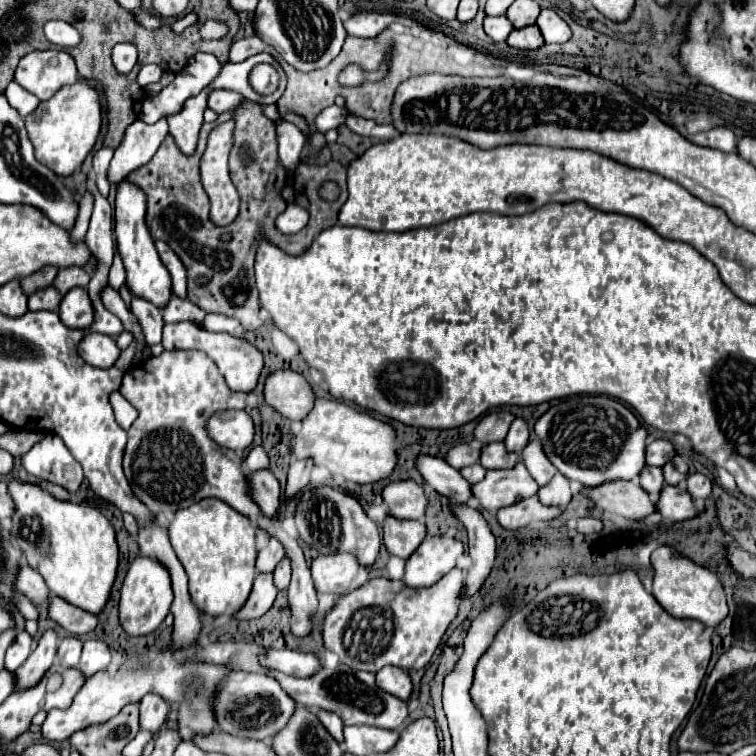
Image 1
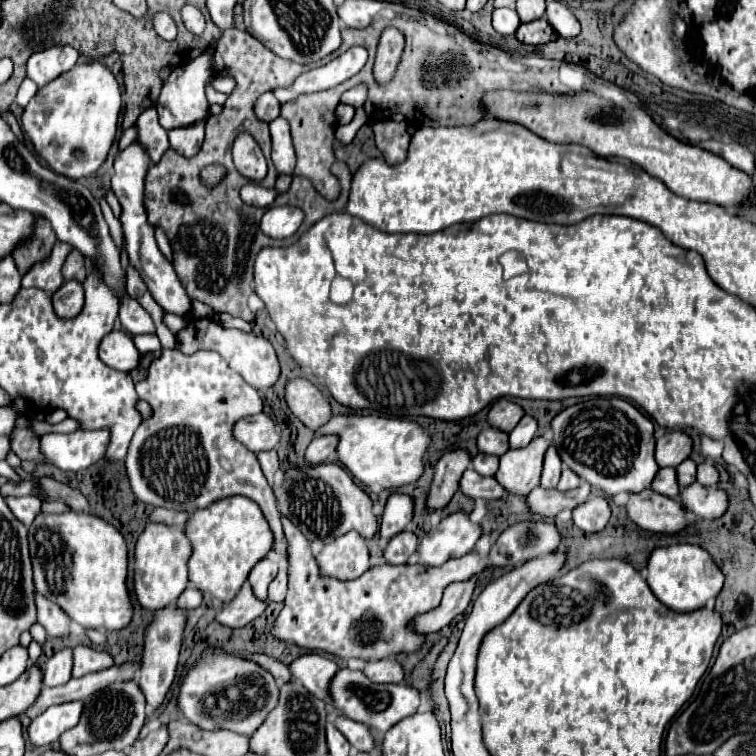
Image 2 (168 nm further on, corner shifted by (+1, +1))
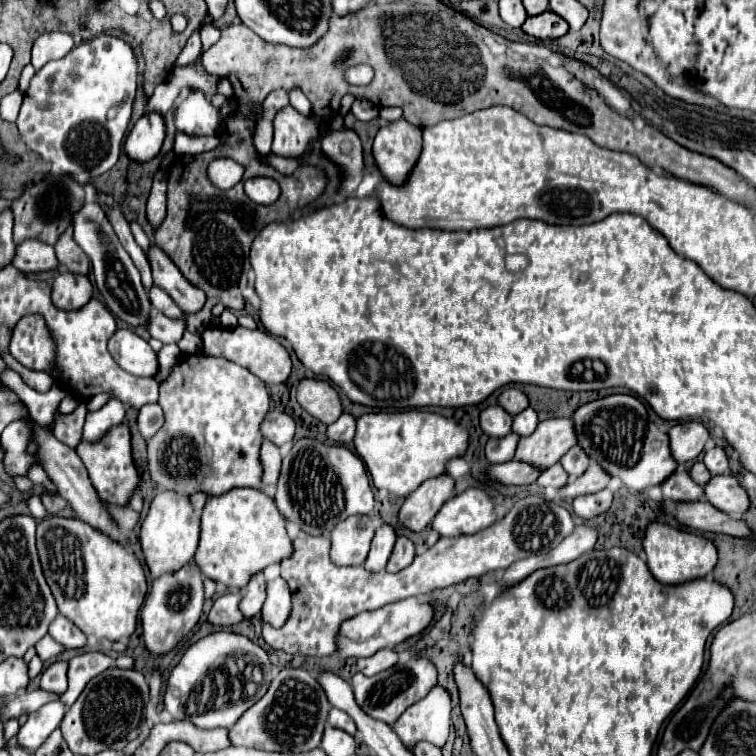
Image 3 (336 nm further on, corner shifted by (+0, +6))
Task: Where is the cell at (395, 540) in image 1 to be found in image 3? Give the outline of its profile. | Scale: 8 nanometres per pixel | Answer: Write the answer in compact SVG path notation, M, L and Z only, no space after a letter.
M399 536L397 542L395 542L395 548L393 548L393 554L391 554L391 558L389 558L387 566L385 566L385 570L387 572L399 572L405 566L409 566L413 562L413 558L415 558L413 542L409 538L405 538L405 536Z

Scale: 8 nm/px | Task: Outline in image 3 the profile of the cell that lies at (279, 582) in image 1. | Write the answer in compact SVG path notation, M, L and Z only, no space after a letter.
M275 578L267 582L267 600L261 608L261 618L265 624L275 628L283 626L291 614L291 592L283 578Z

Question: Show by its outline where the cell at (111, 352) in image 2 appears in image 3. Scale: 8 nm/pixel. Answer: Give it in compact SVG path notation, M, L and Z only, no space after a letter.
M129 328L117 330L111 336L109 352L111 352L113 360L129 374L155 376L159 370L157 352L153 352L153 348L147 344L147 340L143 340Z

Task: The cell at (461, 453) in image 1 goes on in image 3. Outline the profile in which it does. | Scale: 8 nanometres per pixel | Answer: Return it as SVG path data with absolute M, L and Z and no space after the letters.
M443 474L443 478L431 478L423 482L411 498L405 498L397 518L399 524L411 532L421 532L435 518L441 506L449 500L453 490L453 478Z

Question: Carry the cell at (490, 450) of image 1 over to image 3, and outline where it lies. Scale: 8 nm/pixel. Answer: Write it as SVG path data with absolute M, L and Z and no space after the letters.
M499 404L487 406L481 412L481 430L489 436L505 436L511 432L511 422L513 416L507 414L507 410L503 410Z

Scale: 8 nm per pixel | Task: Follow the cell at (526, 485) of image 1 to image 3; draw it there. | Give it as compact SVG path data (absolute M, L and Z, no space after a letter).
M551 418L539 422L533 434L519 440L515 458L549 468L557 464L575 444L575 428L571 426L571 418Z

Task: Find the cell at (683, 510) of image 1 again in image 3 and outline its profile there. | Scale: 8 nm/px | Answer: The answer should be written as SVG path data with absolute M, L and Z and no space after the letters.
M733 474L713 476L705 486L705 500L711 502L721 512L739 518L743 518L745 512L749 510L749 496L741 488L737 476Z

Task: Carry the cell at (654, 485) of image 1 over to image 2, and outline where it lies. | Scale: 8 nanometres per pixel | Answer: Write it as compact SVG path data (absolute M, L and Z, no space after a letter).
M660 469L658 475L652 481L652 489L658 491L660 495L676 499L678 493L680 493L680 487L678 487L678 481L676 481L676 471L674 469Z

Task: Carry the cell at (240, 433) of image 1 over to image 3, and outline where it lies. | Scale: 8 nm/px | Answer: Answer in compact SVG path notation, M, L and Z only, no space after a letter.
M285 412L267 414L261 424L261 432L267 440L275 442L277 446L283 446L291 442L295 436L295 420Z

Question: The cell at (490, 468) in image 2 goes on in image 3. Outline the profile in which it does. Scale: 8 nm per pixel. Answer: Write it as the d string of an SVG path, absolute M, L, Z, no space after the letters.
M509 432L503 438L489 438L487 446L485 446L485 456L491 464L501 464L501 462L509 462L515 456L515 446L519 442L519 434Z

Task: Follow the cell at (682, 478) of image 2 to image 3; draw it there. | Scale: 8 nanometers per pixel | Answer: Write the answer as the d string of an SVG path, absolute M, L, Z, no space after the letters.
M695 462L695 466L691 468L691 478L699 484L699 486L705 486L707 482L709 482L709 478L711 478L711 474L709 474L709 470L703 466L703 462Z

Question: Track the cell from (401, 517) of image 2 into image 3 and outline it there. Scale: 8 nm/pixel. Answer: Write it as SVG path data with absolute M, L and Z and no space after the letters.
M381 524L377 528L377 534L371 542L371 550L369 550L369 556L367 560L363 562L365 570L371 570L371 572L377 572L377 570L383 570L389 556L391 556L391 550L393 550L393 544L395 544L395 530L393 526L389 524Z

